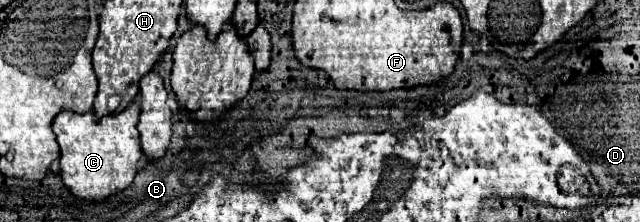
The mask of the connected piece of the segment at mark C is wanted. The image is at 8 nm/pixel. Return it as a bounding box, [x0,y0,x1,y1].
[54,102,142,200]

